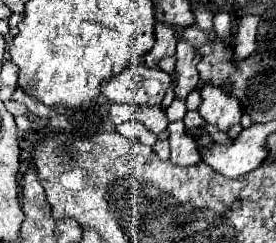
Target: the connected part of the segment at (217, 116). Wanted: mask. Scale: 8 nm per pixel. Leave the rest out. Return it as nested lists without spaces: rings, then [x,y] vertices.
[[[213,83],[203,85],[201,97],[203,97],[203,103],[199,107],[199,113],[207,123],[215,125],[223,133],[227,133],[233,125],[239,123],[241,103],[239,103],[237,97],[231,97],[231,95],[223,93]]]

